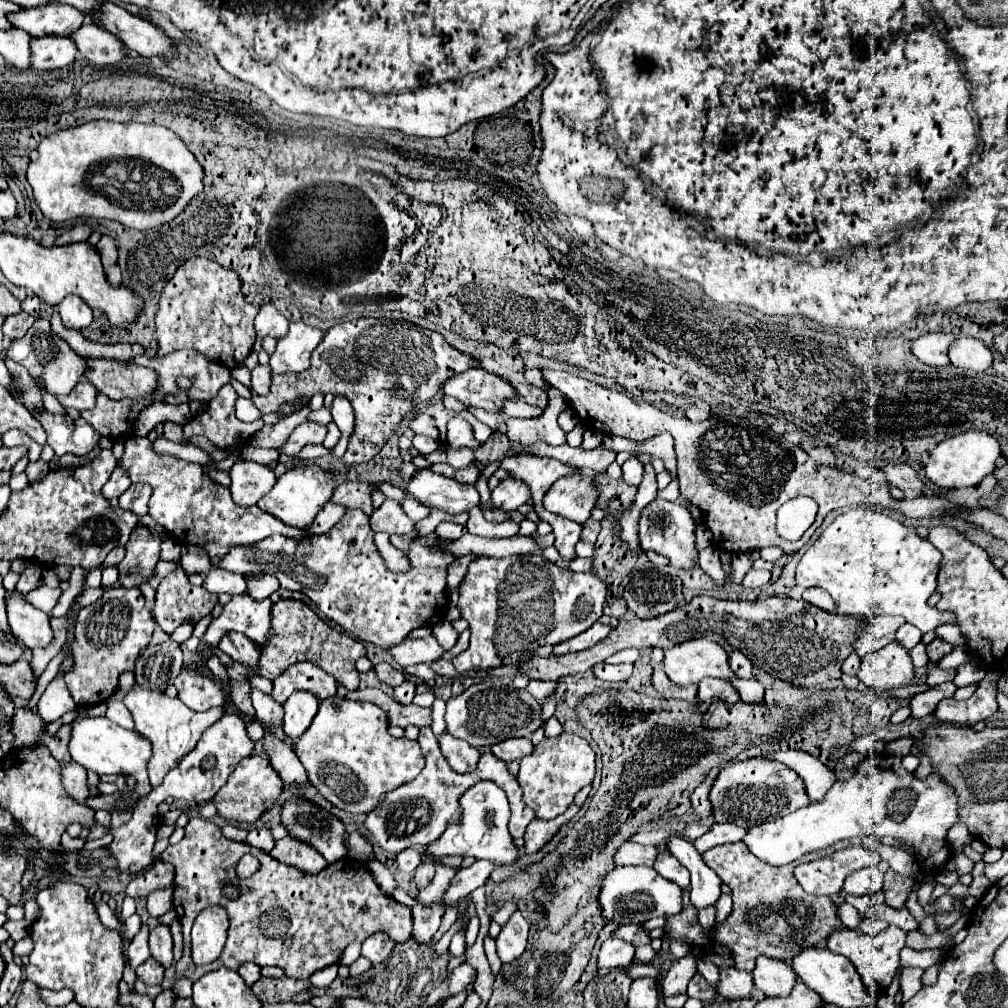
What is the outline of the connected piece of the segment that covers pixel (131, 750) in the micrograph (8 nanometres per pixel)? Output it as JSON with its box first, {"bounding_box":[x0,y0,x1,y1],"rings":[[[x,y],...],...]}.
{"bounding_box":[70,718,152,797],"rings":[[[84,718],[72,726],[72,738],[70,738],[70,756],[82,764],[84,768],[96,772],[96,774],[122,774],[122,776],[134,776],[136,788],[134,791],[139,797],[147,796],[152,786],[149,781],[146,766],[150,762],[152,746],[148,738],[142,738],[136,730],[126,730],[114,724],[108,718]]]}

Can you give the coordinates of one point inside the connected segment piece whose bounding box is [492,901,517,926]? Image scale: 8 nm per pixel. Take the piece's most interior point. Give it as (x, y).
(502, 916)

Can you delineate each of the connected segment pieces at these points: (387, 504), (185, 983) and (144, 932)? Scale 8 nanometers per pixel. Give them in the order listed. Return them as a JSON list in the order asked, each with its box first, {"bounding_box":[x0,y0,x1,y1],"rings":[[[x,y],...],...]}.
[{"bounding_box":[370,498,416,534],"rings":[[[386,498],[380,508],[376,508],[370,516],[370,524],[374,532],[388,532],[388,534],[412,534],[416,532],[416,522],[410,520],[402,506],[396,500]]]},{"bounding_box":[174,977,192,998],"rings":[[[183,977],[176,981],[174,986],[174,993],[177,998],[188,998],[192,996],[192,985],[189,979]]]},{"bounding_box":[128,924,150,970],"rings":[[[144,924],[142,930],[136,934],[136,938],[128,946],[128,964],[130,964],[132,970],[136,970],[148,958],[150,958],[150,950],[148,950],[148,926]]]}]

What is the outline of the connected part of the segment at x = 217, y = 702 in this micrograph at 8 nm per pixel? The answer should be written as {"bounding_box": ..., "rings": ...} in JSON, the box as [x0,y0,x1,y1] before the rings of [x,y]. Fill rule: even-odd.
{"bounding_box":[174,672,224,712],"rings":[[[180,672],[174,686],[178,690],[178,698],[196,712],[204,712],[212,706],[224,706],[224,694],[216,684],[212,684],[212,676]]]}

